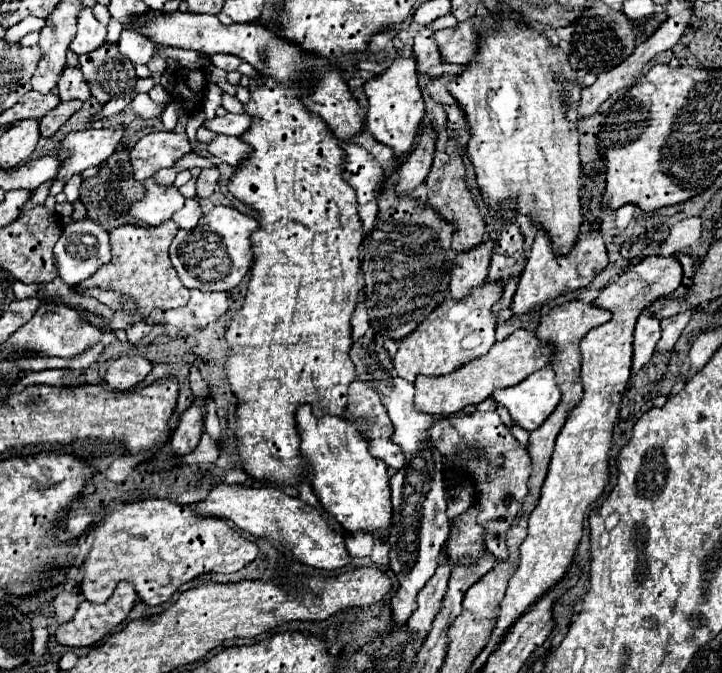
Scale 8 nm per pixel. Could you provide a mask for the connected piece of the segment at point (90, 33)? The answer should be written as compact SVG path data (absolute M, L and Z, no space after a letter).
M87 7L81 9L77 13L77 35L71 41L71 51L75 51L77 55L91 53L99 45L103 45L105 39L107 39L107 27L93 17L91 9Z

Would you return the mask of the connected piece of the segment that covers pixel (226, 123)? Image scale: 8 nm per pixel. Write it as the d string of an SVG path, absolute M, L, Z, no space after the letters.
M227 113L225 117L213 117L213 119L207 119L203 123L203 127L215 131L215 133L225 133L225 135L235 135L239 137L243 131L249 129L249 123L251 123L251 117L247 113L241 113L241 115L231 115Z

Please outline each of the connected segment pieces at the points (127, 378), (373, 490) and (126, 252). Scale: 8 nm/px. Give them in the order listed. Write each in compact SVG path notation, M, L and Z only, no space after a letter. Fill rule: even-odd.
M125 355L109 365L103 379L111 389L127 391L137 383L141 383L149 373L151 373L151 363L145 357Z
M301 405L297 409L297 427L301 435L301 453L313 467L313 491L319 497L323 509L333 515L347 533L365 531L377 539L389 537L391 527L391 489L389 489L389 471L385 471L385 463L381 459L371 457L367 449L367 441L361 441L361 433L357 433L357 425L351 419L325 415L317 419L311 413L311 405Z
M165 221L157 227L143 227L135 223L119 225L111 231L111 253L113 259L99 267L93 277L81 283L81 287L101 287L101 289L115 289L123 295L129 295L137 301L139 311L129 315L125 311L115 311L115 317L109 321L113 329L127 329L131 323L141 321L141 315L149 315L153 309L175 309L189 301L189 289L177 277L177 271L169 259L169 245L177 235L179 227L175 221Z

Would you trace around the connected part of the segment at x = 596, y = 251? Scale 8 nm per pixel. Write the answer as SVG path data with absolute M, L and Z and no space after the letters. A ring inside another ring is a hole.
M583 223L583 231L579 237L581 239L577 239L573 253L557 255L551 247L549 237L543 231L537 231L525 271L519 279L517 293L511 303L513 315L525 315L527 311L537 311L541 305L547 305L547 301L553 301L559 295L565 295L565 293L571 293L571 291L577 291L577 289L589 285L607 267L609 259L607 259L607 251L605 251L605 243L603 243L601 233L591 229L587 223Z

